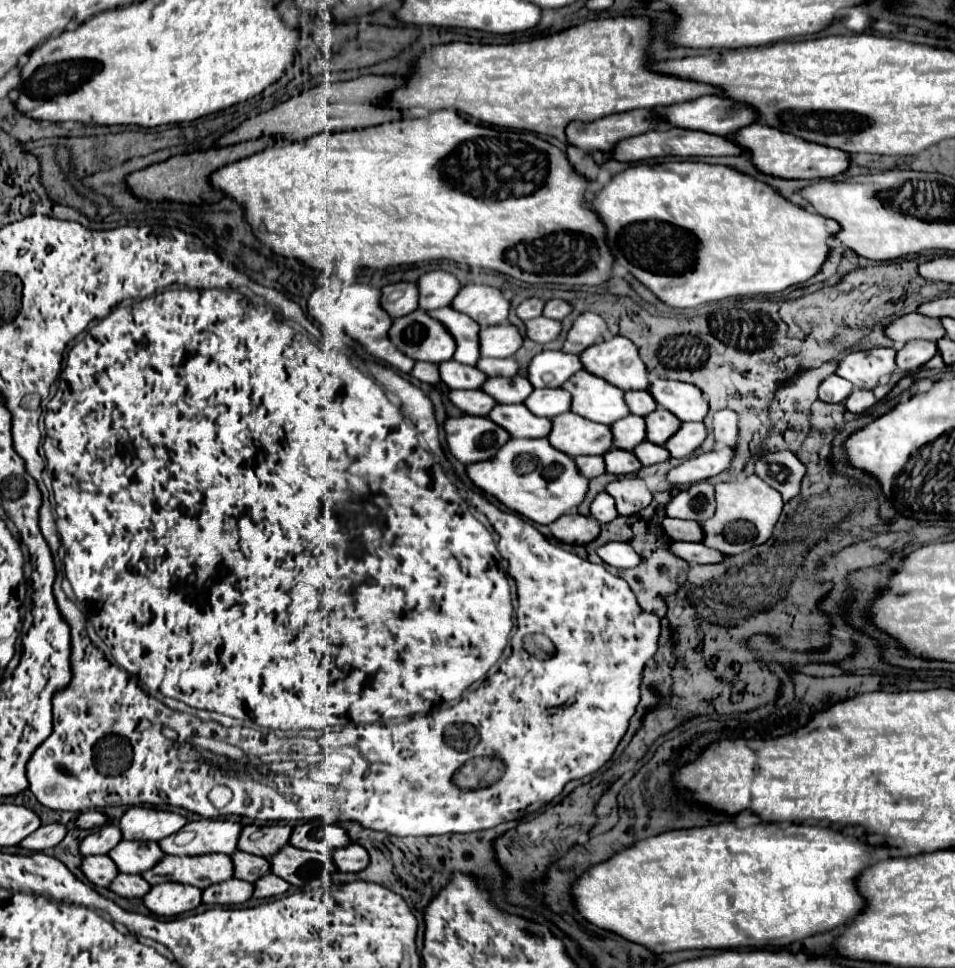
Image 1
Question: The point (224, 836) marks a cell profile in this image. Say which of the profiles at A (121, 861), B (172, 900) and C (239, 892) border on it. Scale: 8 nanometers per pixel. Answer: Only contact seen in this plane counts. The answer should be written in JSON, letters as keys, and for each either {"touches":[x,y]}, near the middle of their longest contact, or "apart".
{"A":{"touches":[161,848]},"B":"apart","C":"apart"}

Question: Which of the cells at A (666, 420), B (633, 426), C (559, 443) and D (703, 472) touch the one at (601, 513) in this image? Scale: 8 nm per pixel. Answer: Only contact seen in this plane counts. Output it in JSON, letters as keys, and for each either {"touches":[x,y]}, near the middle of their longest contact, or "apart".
{"A":"apart","B":"apart","C":"apart","D":"apart"}

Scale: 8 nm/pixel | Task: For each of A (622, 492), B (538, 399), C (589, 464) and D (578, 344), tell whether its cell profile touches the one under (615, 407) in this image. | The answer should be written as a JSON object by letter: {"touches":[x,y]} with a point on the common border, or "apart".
{"A":"apart","B":{"touches":[569,396]},"C":"apart","D":"apart"}

